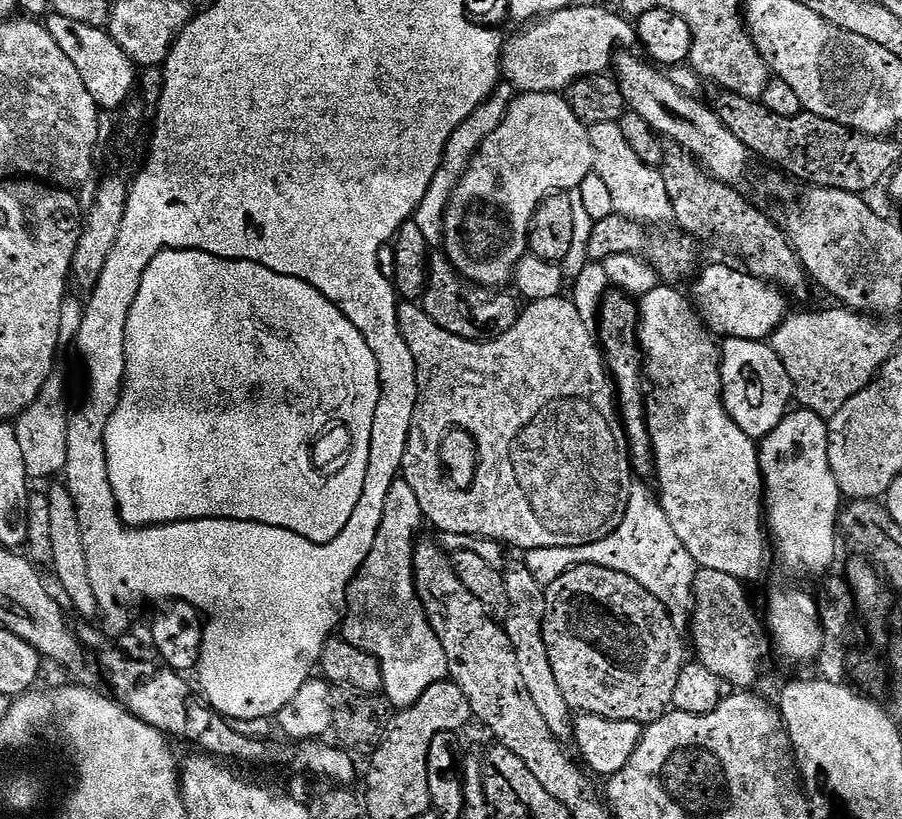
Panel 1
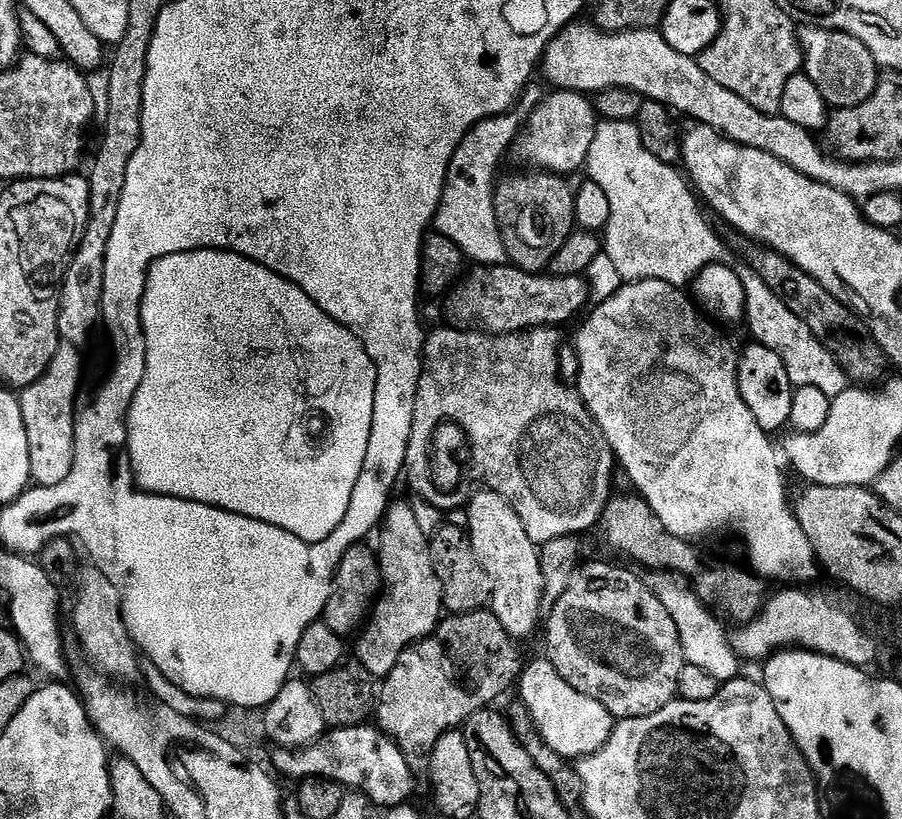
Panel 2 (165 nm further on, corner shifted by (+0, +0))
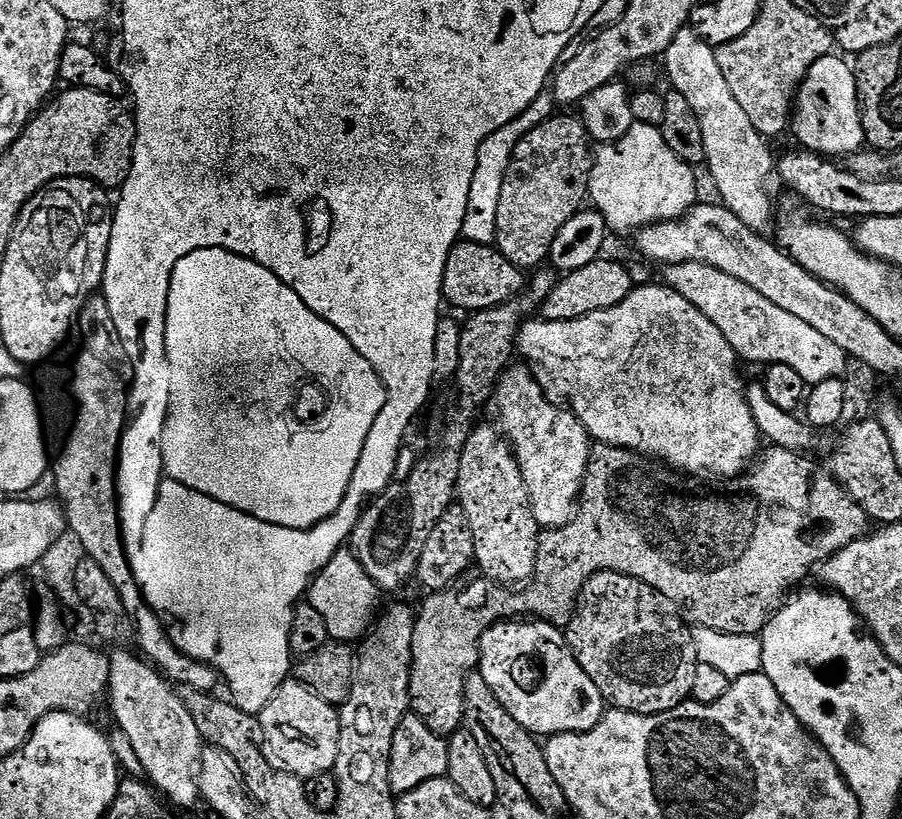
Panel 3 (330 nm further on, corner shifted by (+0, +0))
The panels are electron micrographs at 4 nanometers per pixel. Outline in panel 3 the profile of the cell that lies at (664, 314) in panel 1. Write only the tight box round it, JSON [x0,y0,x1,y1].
[518,283,762,478]

